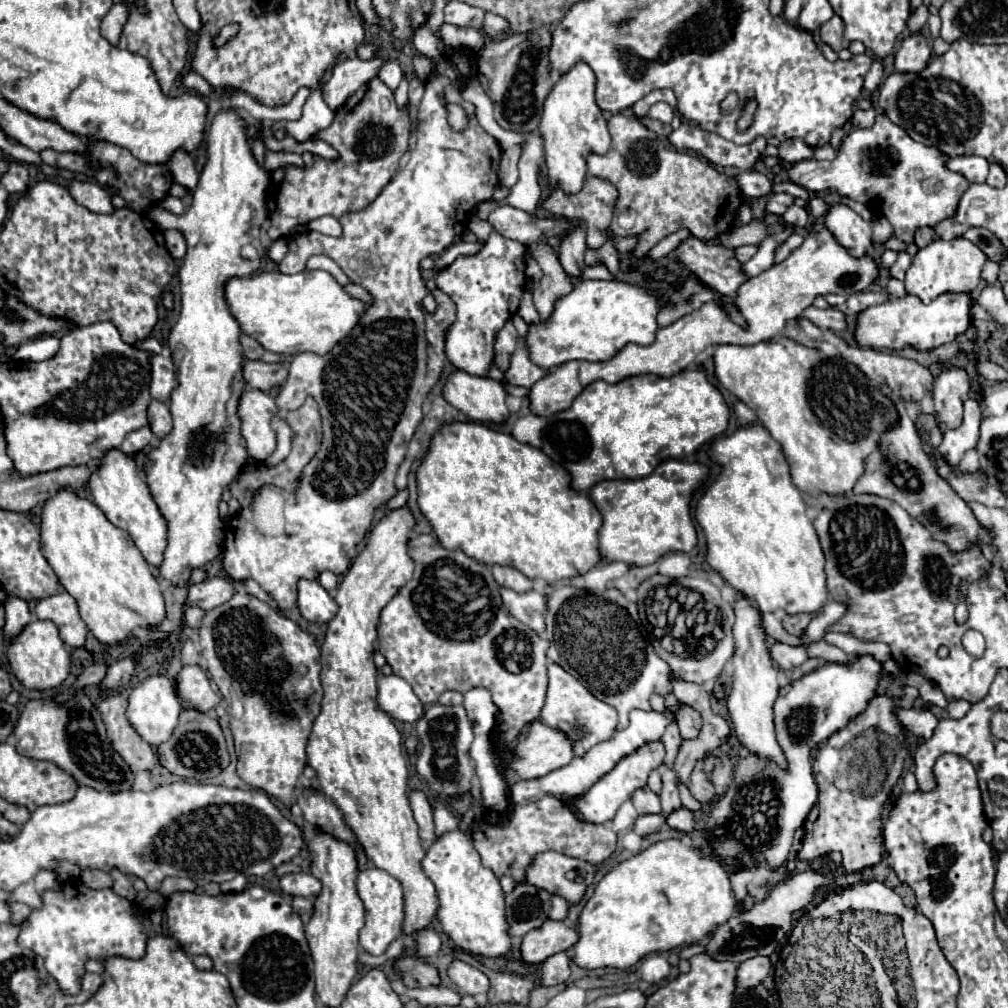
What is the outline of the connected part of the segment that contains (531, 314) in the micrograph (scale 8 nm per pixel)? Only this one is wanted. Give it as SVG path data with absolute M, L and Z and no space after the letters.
M529 290L523 292L523 298L521 298L521 304L519 304L517 314L519 314L527 324L539 322L539 314L537 314L537 310L535 310L535 306L533 306L533 296L531 296Z

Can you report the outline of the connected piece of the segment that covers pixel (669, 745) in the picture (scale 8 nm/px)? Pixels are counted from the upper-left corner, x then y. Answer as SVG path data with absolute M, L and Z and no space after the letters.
M673 720L673 722L669 722L669 726L667 726L667 730L665 730L665 734L663 734L661 742L663 742L663 746L665 746L663 766L673 768L675 758L677 758L677 752L679 752L679 746L681 746L681 742L683 742L683 738L681 738L681 734L679 734L679 728L677 728L675 720Z

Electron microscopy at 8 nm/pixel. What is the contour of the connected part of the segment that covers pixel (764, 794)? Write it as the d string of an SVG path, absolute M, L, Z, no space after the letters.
M859 656L849 664L825 664L779 690L775 702L775 732L787 758L787 768L779 768L773 760L749 752L739 758L733 768L735 784L711 804L705 824L707 848L701 850L703 854L717 860L725 856L725 864L731 872L755 866L777 870L785 864L795 830L803 826L803 818L807 818L811 806L817 802L811 752L867 708L867 702L875 696L883 670L895 676L901 674L893 660L879 664L871 656Z

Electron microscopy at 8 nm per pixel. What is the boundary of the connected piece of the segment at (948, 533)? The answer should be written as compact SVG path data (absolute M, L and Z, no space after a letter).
M895 400L895 408L897 408L899 420L881 434L877 448L865 458L865 472L857 480L853 492L875 494L875 496L897 502L915 520L927 526L933 538L939 538L941 542L945 542L953 552L967 550L971 542L979 542L981 538L991 536L989 530L983 530L983 526L979 526L979 522L975 520L971 508L963 502L963 498L959 498L955 490L935 472L935 464L927 454L927 450L923 448L923 442L915 430L915 424L907 416L903 400Z

